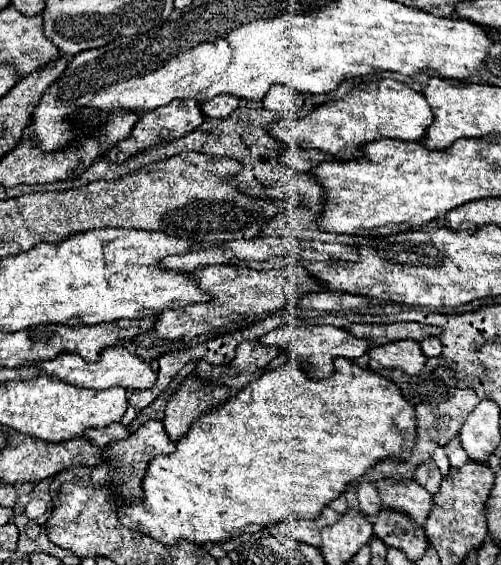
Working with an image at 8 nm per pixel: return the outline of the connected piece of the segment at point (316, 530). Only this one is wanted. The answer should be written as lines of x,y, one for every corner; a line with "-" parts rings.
329,506
323,508
323,512
313,520
299,520
299,522
283,522
283,534
293,538
295,542
307,542
313,546
319,546
321,530
327,524
333,524
339,518
337,512
333,512

